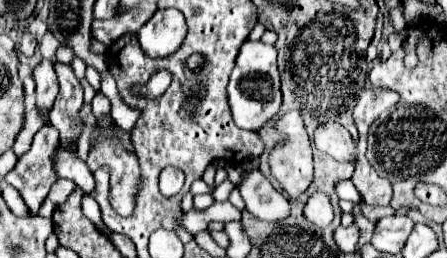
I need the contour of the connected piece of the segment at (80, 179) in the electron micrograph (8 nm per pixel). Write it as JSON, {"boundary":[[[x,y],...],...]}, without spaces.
{"boundary":[[[58,145],[58,149],[54,151],[54,171],[58,171],[60,179],[74,181],[84,193],[92,193],[96,185],[94,175],[86,167],[86,163],[78,157],[76,149]]]}

